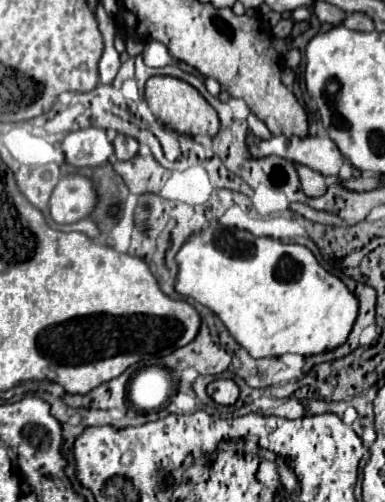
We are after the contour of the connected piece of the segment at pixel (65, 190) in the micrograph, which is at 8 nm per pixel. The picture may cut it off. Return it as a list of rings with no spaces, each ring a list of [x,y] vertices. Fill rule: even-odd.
[[[66,175],[60,179],[50,197],[50,215],[56,223],[76,223],[90,215],[96,193],[90,179],[82,175]]]

